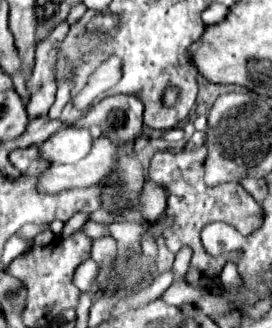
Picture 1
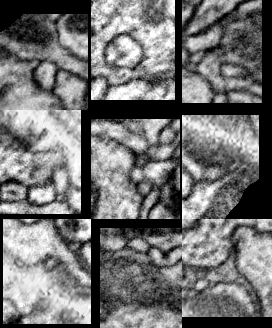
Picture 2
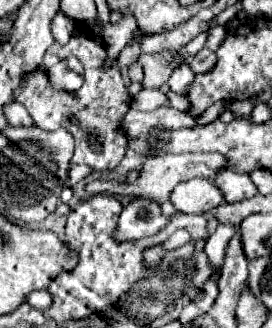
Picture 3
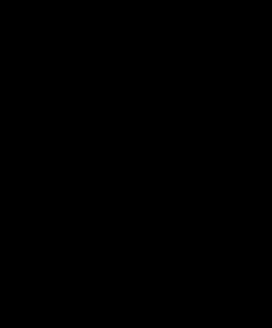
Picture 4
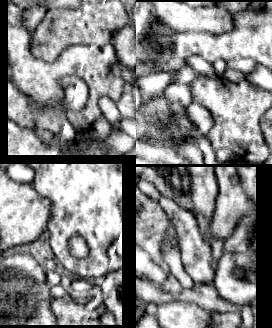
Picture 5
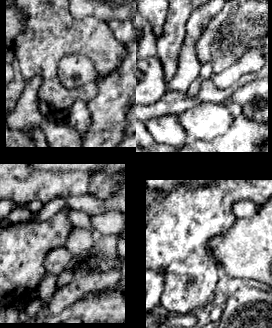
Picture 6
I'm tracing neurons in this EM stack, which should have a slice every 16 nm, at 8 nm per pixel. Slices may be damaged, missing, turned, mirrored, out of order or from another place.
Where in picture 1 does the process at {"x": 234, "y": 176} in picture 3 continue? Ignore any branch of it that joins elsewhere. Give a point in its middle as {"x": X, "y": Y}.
{"x": 28, "y": 160}

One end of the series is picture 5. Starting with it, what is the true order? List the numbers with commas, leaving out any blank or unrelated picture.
5, 1, 6, 3, 2

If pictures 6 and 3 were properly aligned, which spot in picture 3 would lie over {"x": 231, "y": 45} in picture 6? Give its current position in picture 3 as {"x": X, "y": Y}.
{"x": 172, "y": 271}

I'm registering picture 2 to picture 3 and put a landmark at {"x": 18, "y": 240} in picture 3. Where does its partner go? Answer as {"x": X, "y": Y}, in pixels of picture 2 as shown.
{"x": 267, "y": 285}

